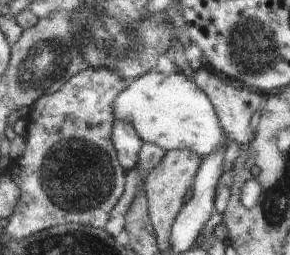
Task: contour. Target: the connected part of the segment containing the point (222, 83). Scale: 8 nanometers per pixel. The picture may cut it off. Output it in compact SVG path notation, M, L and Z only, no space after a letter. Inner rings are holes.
M201 67L196 72L197 84L210 96L210 99L214 102L214 107L218 110L218 115L221 117L222 125L227 131L229 139L236 140L239 144L252 144L252 141L257 137L257 130L254 129L252 121L254 117L258 115L258 111L262 109L262 93L253 91L252 89L243 89L241 87L234 87L230 81L226 82L226 76L224 79L218 75L214 69L206 69Z

